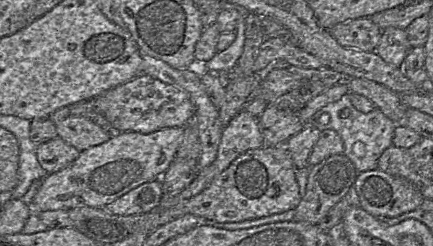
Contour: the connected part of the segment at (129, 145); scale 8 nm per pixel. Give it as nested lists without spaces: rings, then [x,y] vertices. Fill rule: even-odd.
[[[180,127],[166,128],[149,134],[134,131],[115,132],[106,142],[81,151],[77,159],[65,168],[48,174],[31,203],[32,212],[81,206],[104,207],[139,185],[160,179],[175,160],[183,134],[184,128]]]

